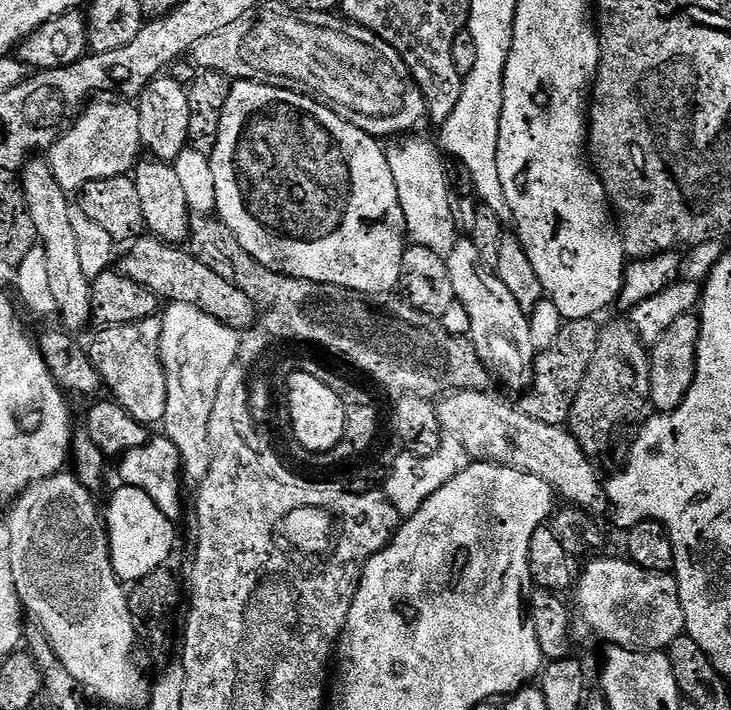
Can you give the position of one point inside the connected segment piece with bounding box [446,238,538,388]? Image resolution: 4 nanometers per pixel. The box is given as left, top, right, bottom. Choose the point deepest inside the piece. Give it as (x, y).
(494, 311)

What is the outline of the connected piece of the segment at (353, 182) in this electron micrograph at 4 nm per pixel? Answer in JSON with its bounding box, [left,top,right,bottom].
[225,80,406,294]

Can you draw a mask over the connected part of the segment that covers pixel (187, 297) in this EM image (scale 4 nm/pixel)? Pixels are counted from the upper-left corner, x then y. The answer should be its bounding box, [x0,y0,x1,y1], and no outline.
[119,234,257,330]

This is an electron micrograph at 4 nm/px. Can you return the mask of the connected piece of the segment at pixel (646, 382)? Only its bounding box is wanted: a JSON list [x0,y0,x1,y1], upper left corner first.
[566,320,651,458]

